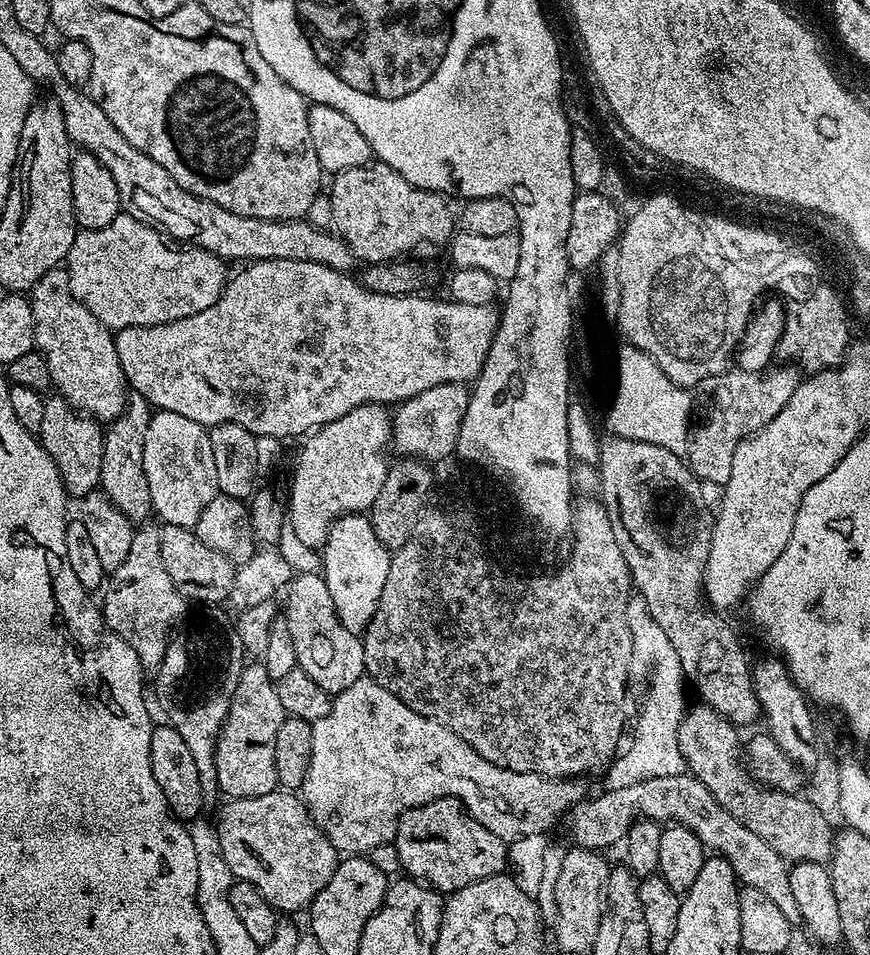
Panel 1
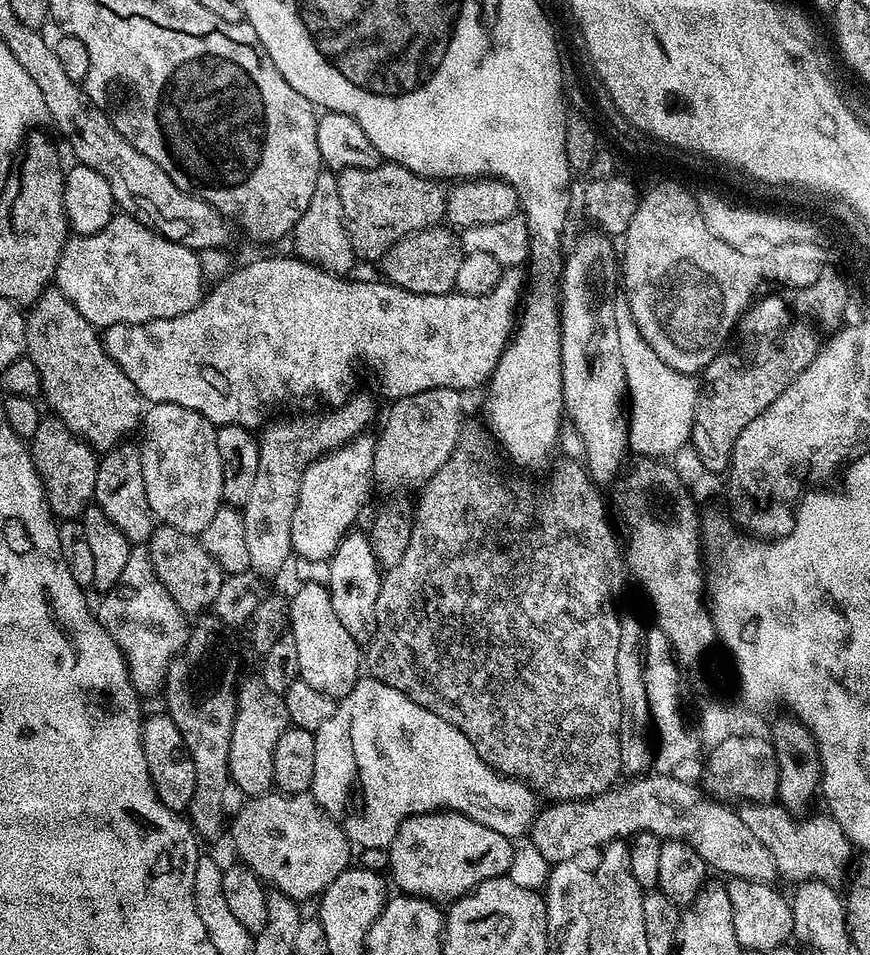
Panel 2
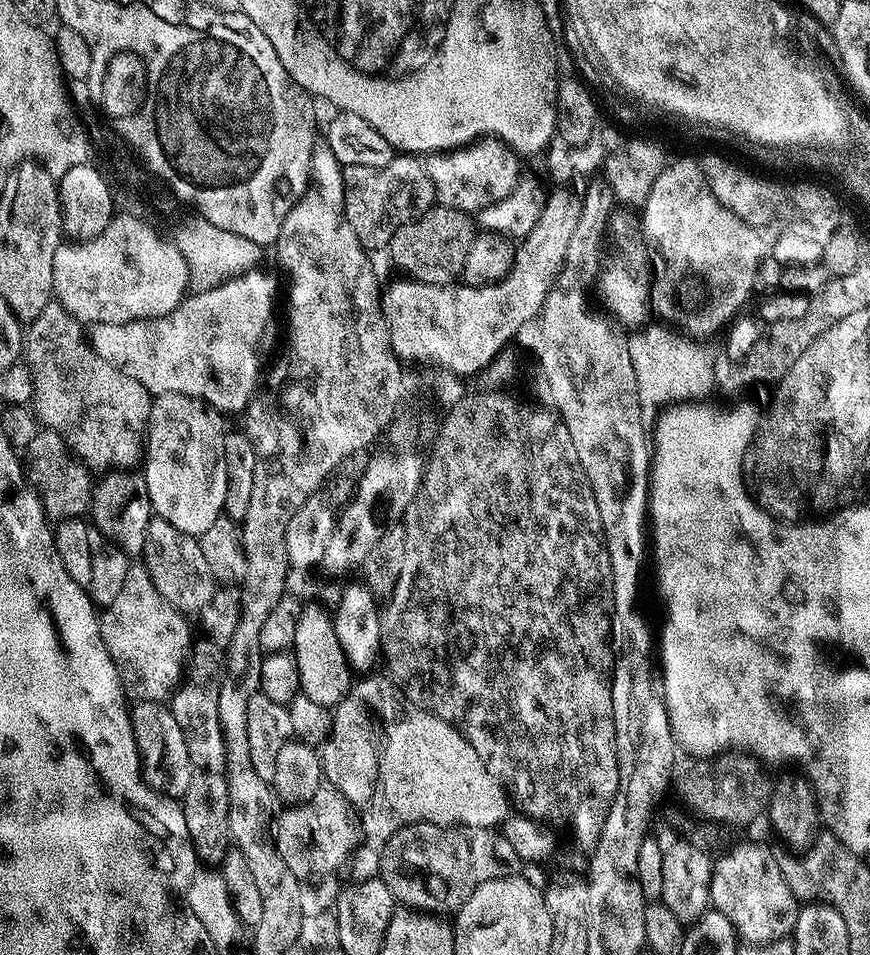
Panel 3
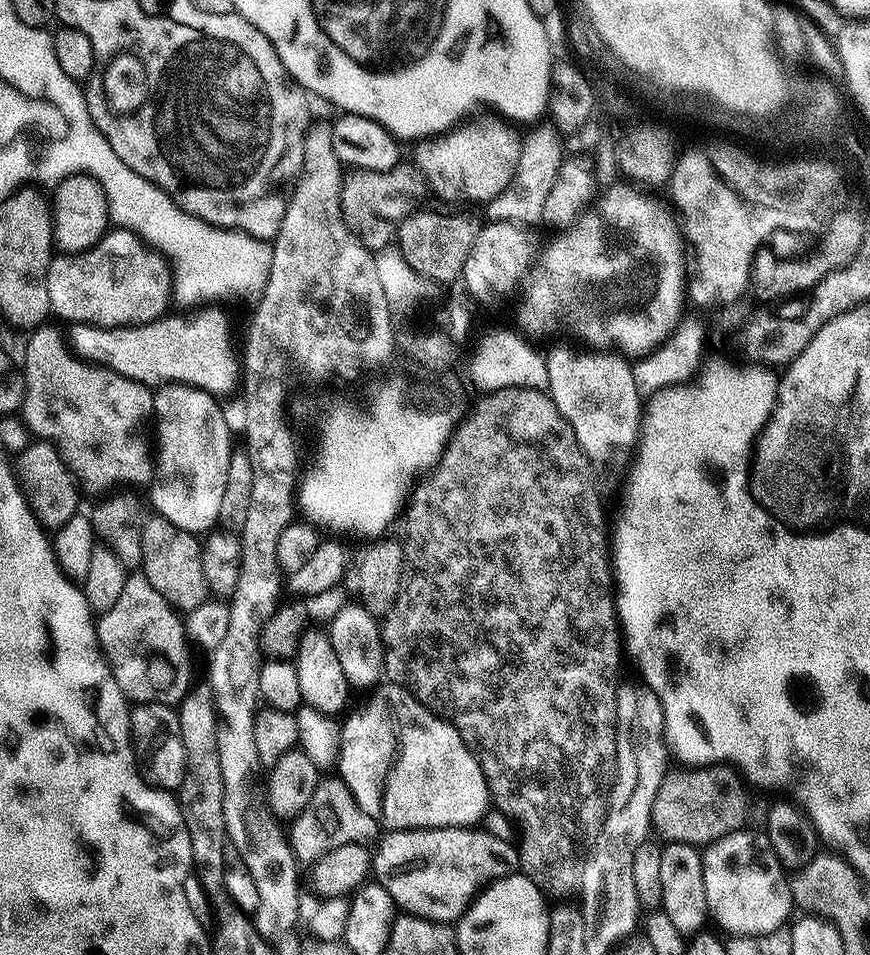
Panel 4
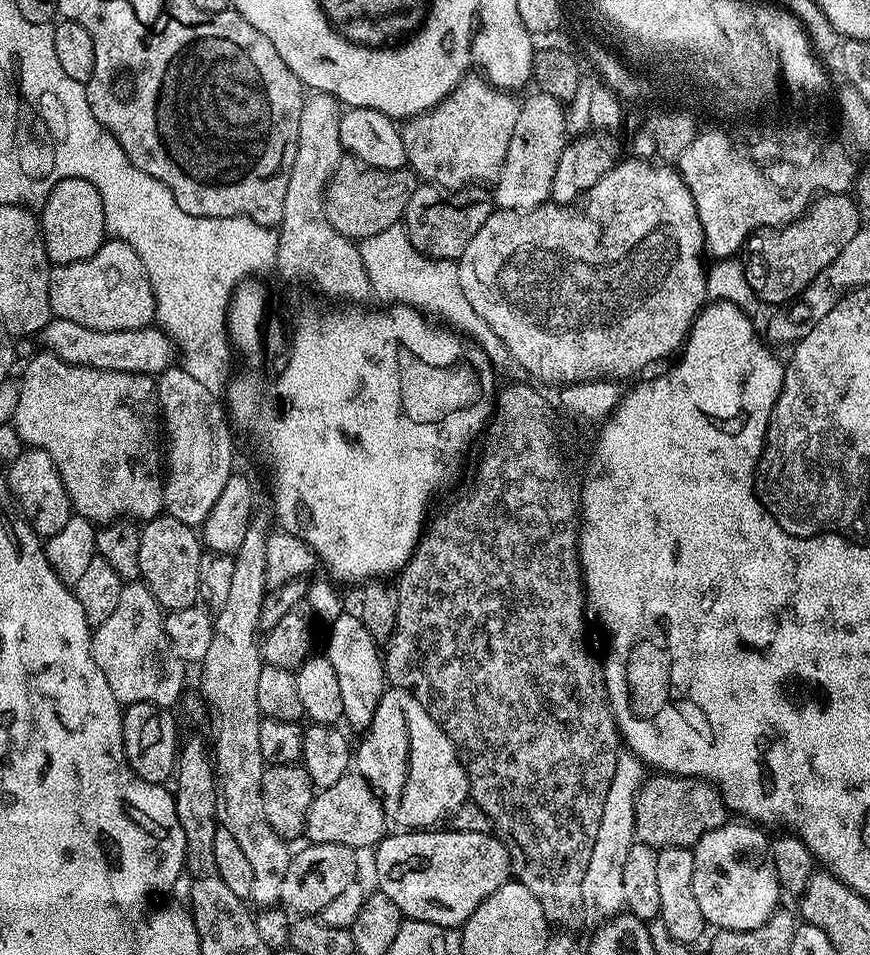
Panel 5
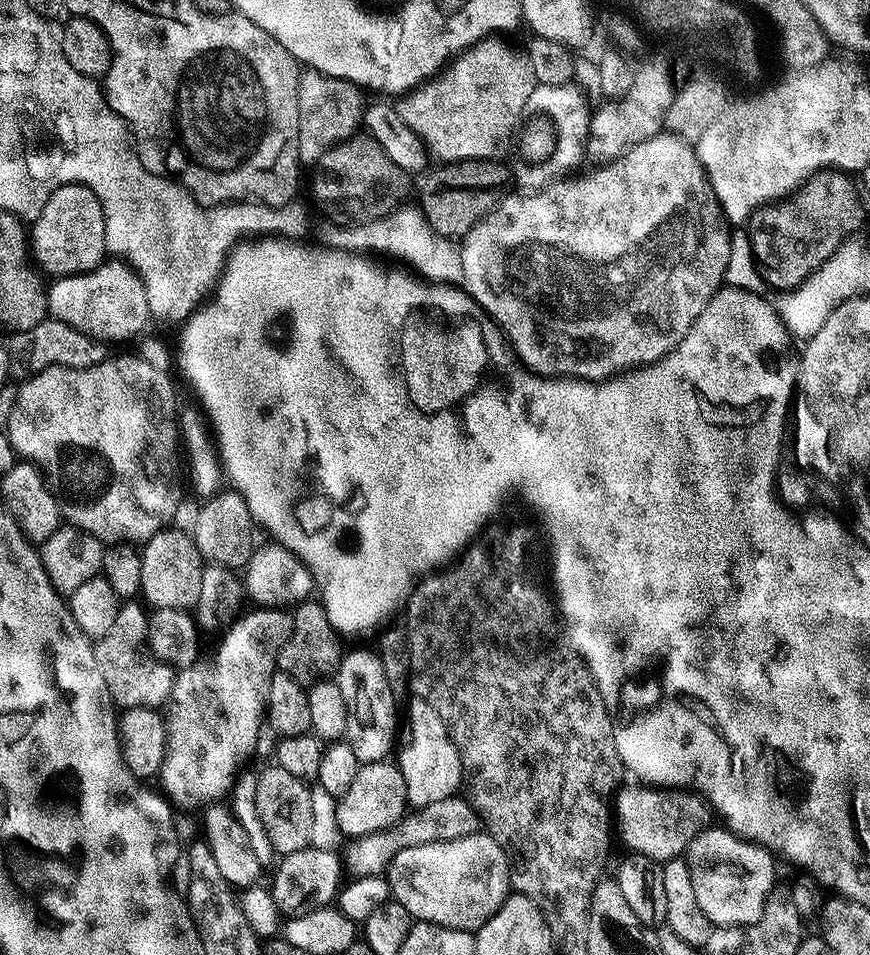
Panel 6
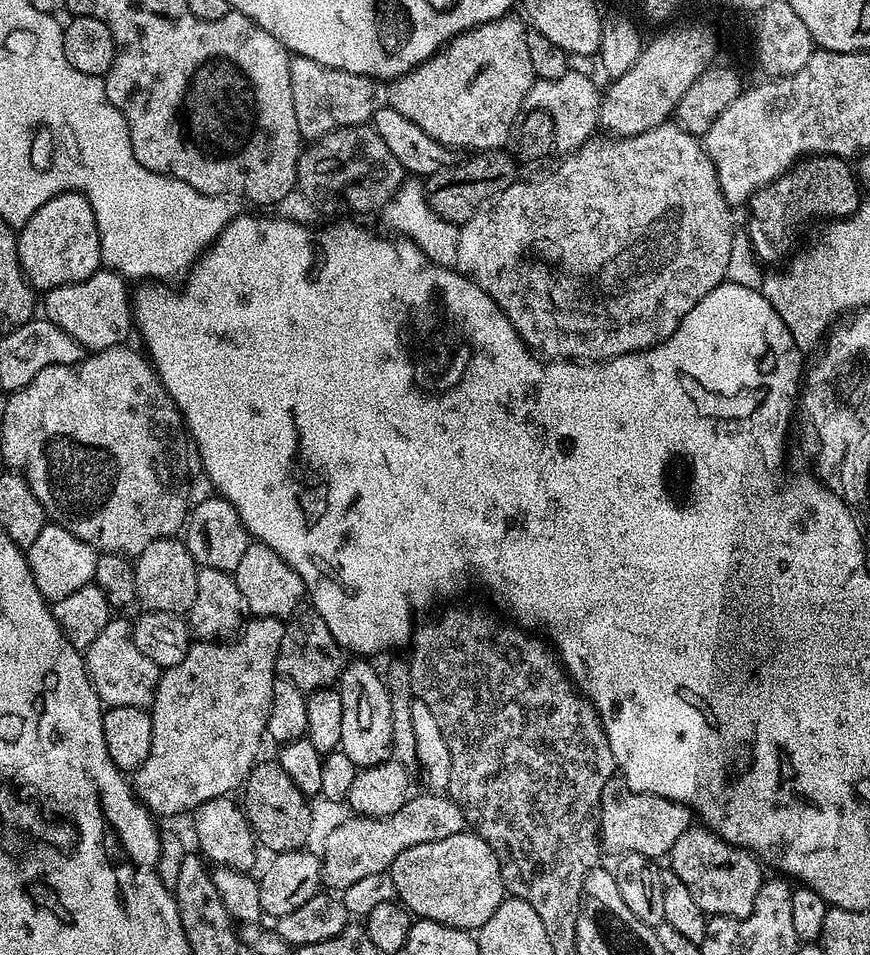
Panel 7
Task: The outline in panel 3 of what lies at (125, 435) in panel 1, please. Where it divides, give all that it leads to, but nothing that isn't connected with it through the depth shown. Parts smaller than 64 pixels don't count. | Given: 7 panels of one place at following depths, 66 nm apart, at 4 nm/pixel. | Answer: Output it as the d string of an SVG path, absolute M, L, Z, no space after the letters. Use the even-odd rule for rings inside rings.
M113 470L103 473L95 481L92 489L90 520L95 531L100 532L107 543L115 544L130 558L143 557L146 546L146 526L150 526L153 519L148 487L144 485L143 475L139 471Z

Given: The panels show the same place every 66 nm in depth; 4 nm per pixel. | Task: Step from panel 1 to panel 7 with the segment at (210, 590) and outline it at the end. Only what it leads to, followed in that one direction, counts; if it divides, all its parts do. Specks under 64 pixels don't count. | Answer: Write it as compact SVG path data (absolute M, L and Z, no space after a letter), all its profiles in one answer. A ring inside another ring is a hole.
M183 539L150 542L150 546L146 546L146 550L135 557L134 563L136 598L141 609L186 614L190 606L194 606L194 594L198 594L198 565Z

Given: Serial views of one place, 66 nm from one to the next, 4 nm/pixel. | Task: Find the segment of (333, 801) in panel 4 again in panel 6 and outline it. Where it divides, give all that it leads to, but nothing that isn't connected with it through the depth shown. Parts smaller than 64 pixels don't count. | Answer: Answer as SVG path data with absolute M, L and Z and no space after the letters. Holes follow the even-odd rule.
M388 762L361 764L354 774L354 782L335 801L336 824L345 832L345 837L355 838L371 832L383 832L393 827L406 812L405 777Z

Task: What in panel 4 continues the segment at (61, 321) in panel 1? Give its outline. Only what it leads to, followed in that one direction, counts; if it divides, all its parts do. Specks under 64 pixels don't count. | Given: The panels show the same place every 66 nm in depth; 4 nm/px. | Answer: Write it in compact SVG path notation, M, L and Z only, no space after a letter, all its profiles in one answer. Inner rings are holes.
M48 327L35 329L24 348L22 419L28 425L28 431L33 437L48 441L60 451L60 457L85 493L108 494L121 486L151 485L154 479L154 448L150 443L150 421L154 416L153 389L134 382L134 378L126 378L114 370L80 359L69 348L65 333L61 329L59 332Z

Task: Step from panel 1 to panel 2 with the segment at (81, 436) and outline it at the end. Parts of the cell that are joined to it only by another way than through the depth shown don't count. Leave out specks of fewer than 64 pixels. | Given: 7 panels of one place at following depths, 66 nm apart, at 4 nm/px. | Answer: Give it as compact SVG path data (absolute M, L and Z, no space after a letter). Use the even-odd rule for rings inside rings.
M45 415L38 422L38 430L30 441L32 460L44 483L52 515L61 521L83 517L85 508L93 503L94 478L98 456L85 440L75 436L57 416Z

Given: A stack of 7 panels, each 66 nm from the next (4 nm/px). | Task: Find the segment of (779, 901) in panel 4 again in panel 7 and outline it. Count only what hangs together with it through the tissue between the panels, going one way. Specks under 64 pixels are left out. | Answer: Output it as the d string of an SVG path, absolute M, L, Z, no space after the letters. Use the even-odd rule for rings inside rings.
M703 826L686 829L682 838L678 838L669 850L666 863L674 874L678 874L678 878L682 878L682 882L686 882L686 890L690 890L694 902L698 902L709 917L750 914L750 910L754 910L754 898L766 879L761 861L751 852L745 848L733 848Z

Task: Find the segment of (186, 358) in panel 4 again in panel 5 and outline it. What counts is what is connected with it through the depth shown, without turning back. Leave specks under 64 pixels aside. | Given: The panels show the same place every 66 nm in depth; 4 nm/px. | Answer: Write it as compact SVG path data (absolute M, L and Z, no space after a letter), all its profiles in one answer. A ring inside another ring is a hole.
M51 319L38 333L47 351L53 352L62 362L97 368L98 370L114 370L115 372L141 372L144 376L155 377L165 372L174 364L174 345L165 332L159 327L149 326L138 330L90 330L90 326L78 326L78 322Z

